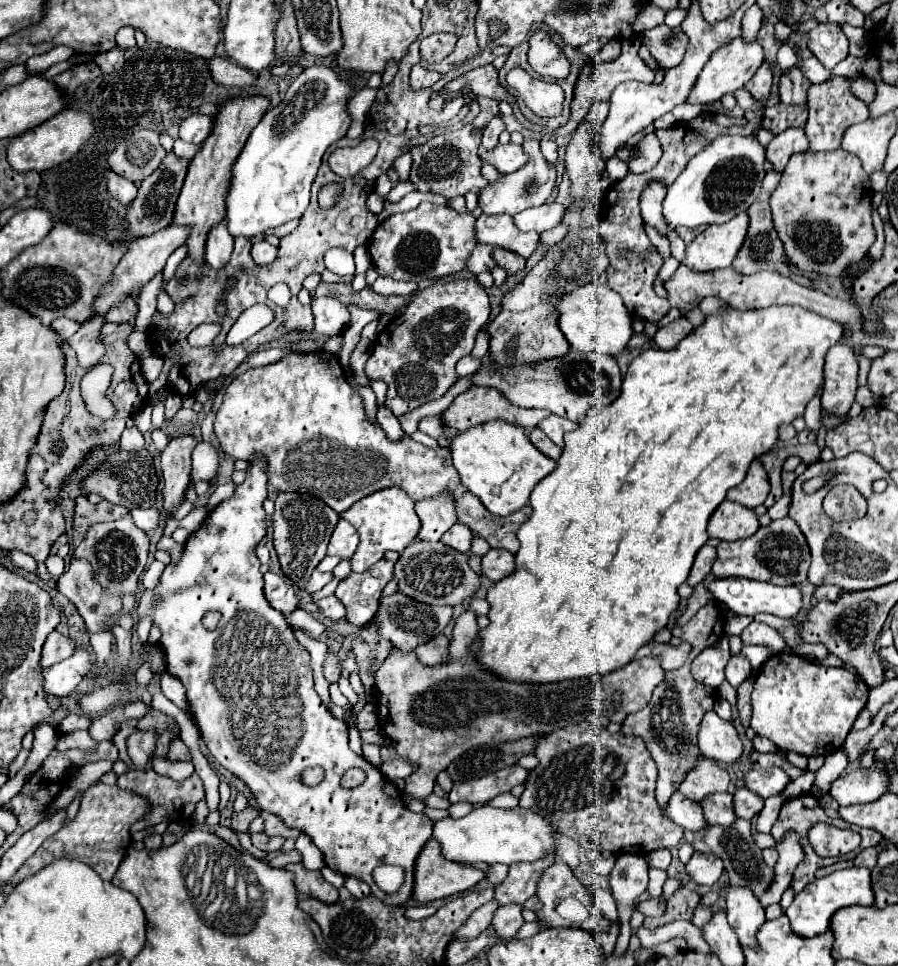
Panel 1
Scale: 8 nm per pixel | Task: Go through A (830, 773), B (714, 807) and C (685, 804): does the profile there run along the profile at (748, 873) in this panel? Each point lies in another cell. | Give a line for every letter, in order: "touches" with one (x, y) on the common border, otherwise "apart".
A: apart
B: touches (723, 826)
C: touches (696, 830)

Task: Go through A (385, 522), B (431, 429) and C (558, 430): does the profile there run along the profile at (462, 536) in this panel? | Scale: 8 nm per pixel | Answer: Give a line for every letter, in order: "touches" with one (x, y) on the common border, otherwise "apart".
A: apart
B: apart
C: apart

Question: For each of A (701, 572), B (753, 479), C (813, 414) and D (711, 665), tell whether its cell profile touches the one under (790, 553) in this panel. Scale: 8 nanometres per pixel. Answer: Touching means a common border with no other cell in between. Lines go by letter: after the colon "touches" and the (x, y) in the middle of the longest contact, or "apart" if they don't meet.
A: touches (713, 563)
B: apart
C: apart
D: apart

